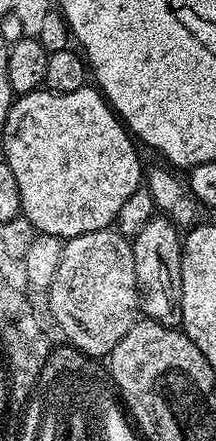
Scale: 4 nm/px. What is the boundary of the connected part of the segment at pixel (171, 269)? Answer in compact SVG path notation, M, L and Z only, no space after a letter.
M172 218L149 219L137 235L132 236L135 253L135 277L139 292L139 307L144 318L154 319L164 327L181 327L181 245L182 236Z

